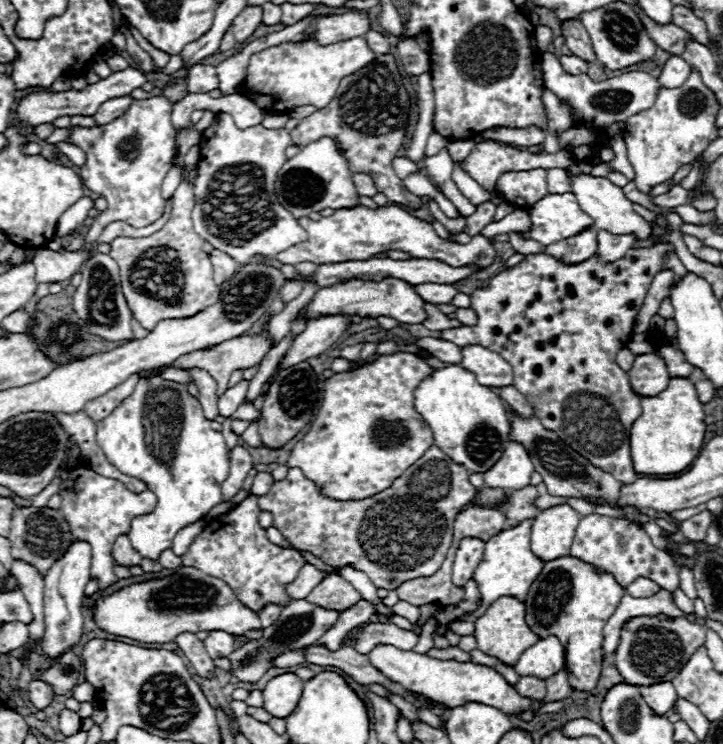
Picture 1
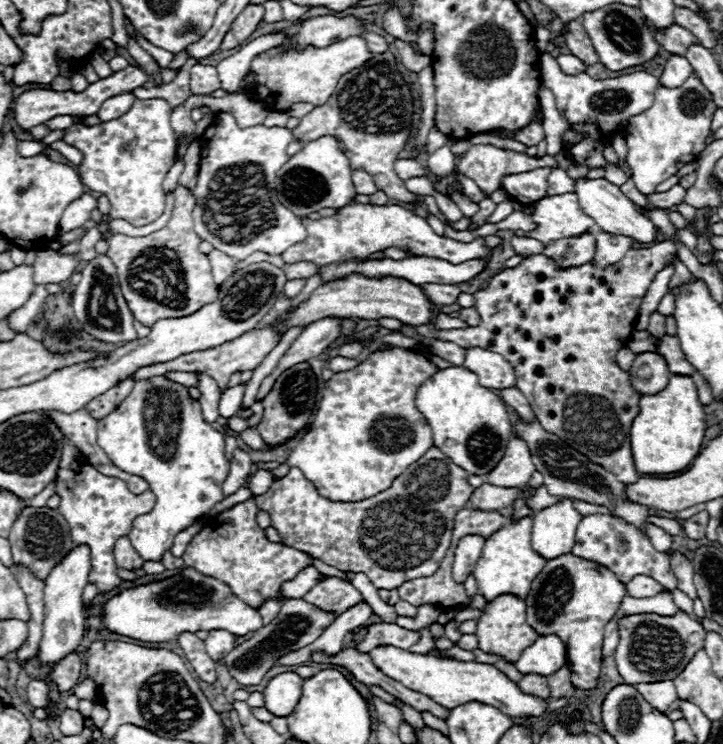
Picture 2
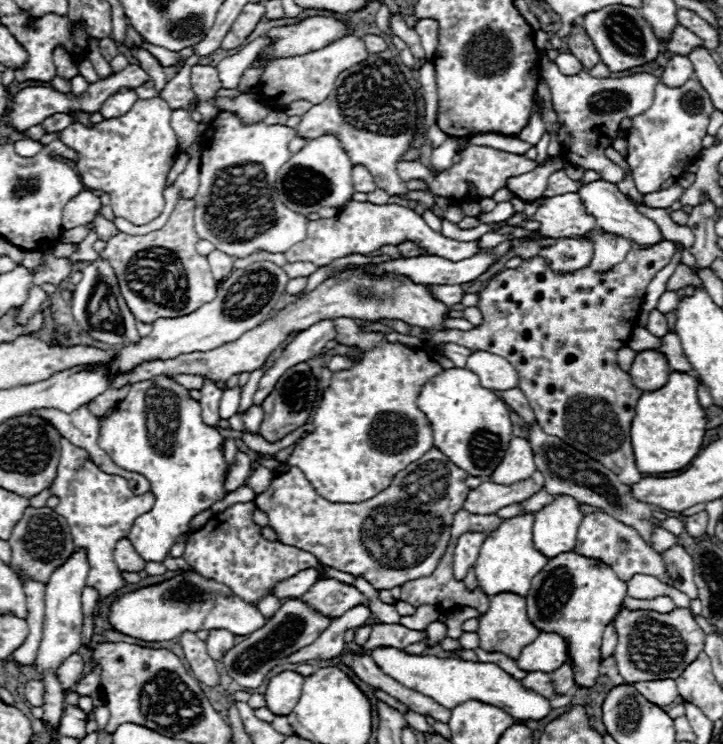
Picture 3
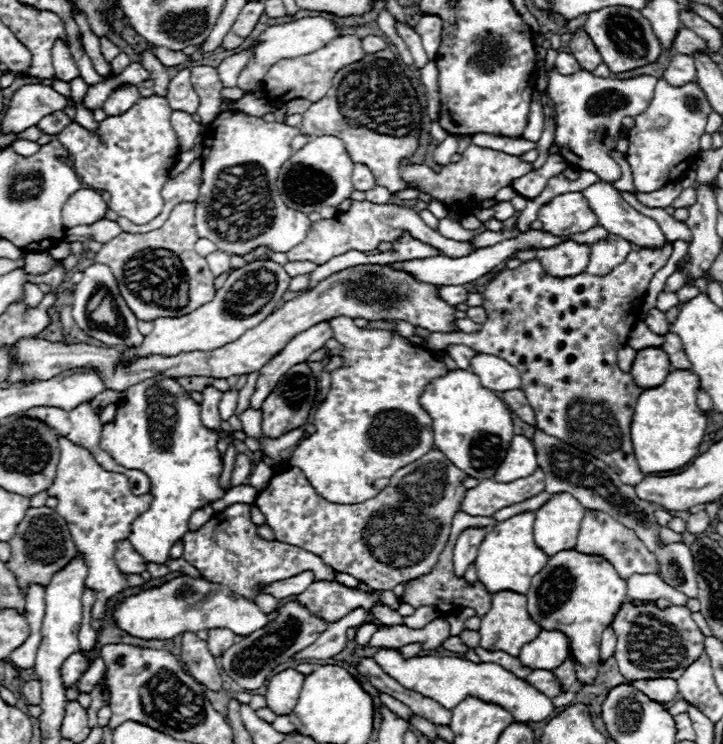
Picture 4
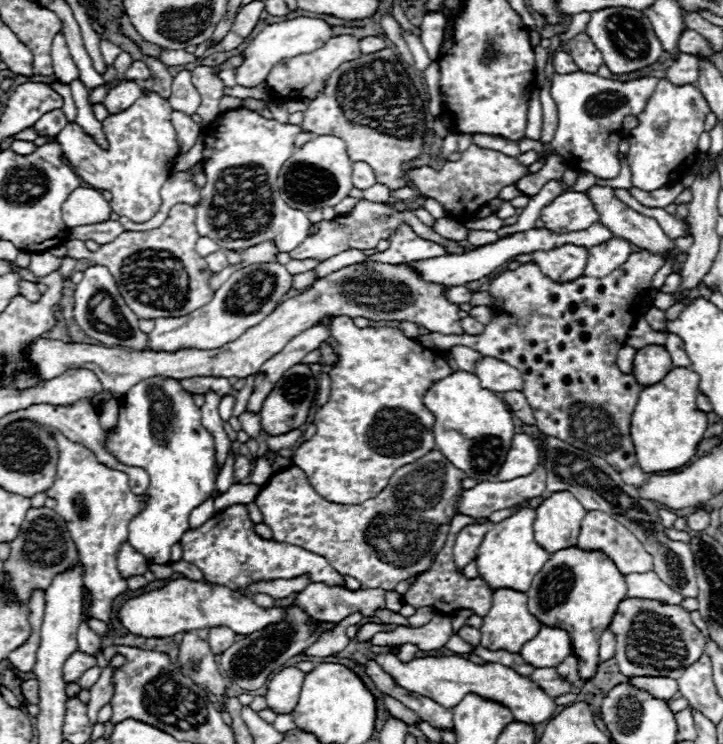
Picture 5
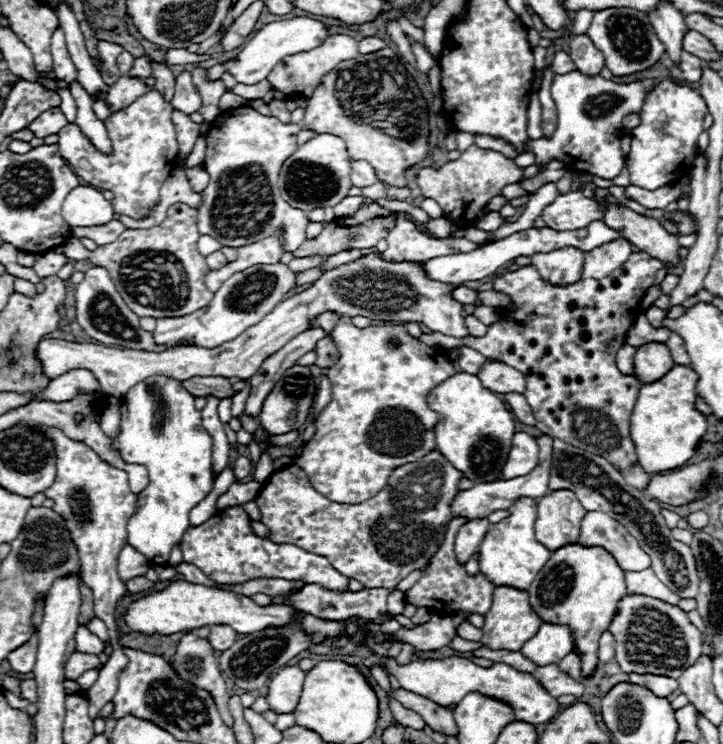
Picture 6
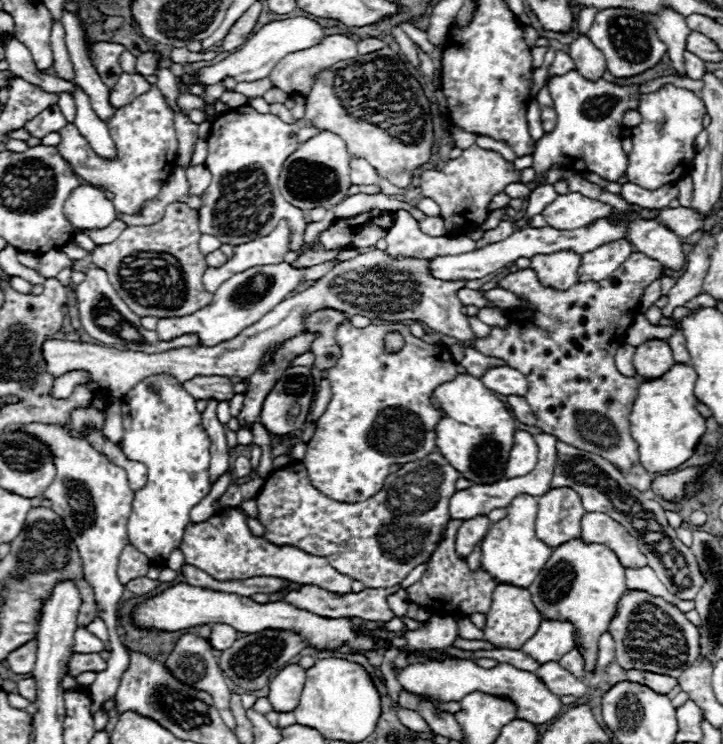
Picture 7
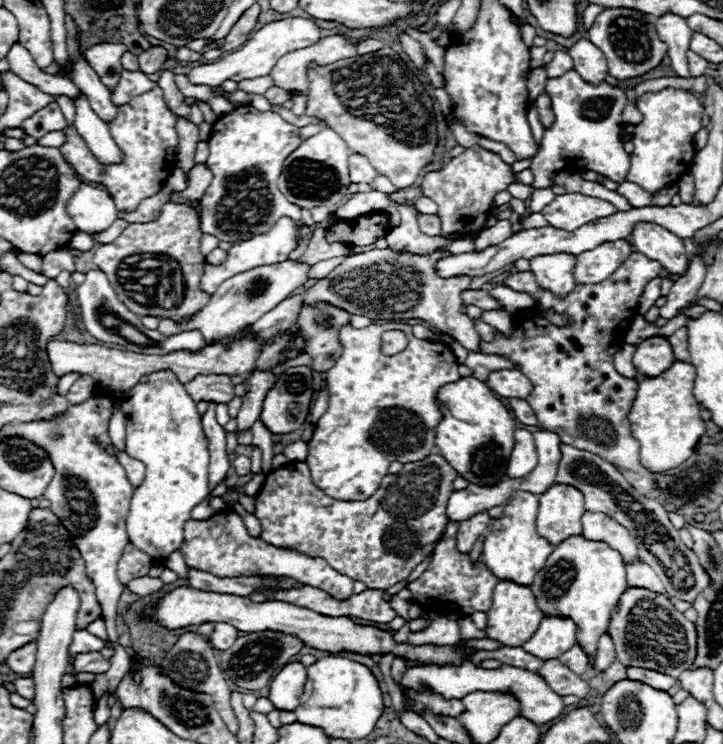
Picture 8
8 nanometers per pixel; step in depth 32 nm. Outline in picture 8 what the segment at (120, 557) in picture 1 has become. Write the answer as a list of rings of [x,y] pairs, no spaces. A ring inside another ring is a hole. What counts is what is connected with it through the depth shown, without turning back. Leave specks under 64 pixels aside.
[[[128,544],[124,548],[122,558],[120,558],[120,562],[118,563],[117,574],[119,581],[122,581],[123,585],[127,585],[132,578],[146,576],[148,570],[154,566],[152,562],[154,560],[146,552],[142,552],[136,546]]]

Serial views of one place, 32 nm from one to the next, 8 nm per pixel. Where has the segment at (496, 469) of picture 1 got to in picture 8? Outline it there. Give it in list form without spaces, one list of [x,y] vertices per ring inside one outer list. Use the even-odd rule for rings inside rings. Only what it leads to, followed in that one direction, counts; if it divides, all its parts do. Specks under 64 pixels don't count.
[[[518,428],[516,430],[516,446],[508,460],[508,476],[522,478],[522,476],[530,474],[536,468],[536,464],[538,464],[538,454],[536,454],[532,432]]]

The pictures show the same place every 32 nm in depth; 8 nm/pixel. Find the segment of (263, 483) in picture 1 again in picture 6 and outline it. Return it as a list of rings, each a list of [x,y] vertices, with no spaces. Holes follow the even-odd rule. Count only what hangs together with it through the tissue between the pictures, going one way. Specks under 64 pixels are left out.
[[[266,450],[266,452],[262,452],[262,456],[260,456],[260,460],[258,460],[256,468],[254,468],[254,480],[264,482],[272,472],[274,472],[274,468],[272,468],[272,458],[270,458],[270,454],[268,454],[268,450]]]

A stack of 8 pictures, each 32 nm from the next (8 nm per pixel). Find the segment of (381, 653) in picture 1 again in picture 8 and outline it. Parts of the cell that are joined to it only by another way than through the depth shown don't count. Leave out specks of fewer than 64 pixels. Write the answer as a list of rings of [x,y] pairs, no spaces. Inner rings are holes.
[[[464,662],[464,666],[426,664],[426,666],[414,666],[414,668],[406,670],[402,676],[402,686],[414,688],[414,686],[420,686],[420,682],[430,686],[444,698],[464,698],[468,692],[476,692],[476,690],[484,690],[484,692],[510,690],[520,700],[520,716],[526,716],[528,720],[532,720],[536,724],[546,724],[564,714],[562,696],[556,694],[542,676],[528,672],[528,670],[514,668],[514,666],[502,666],[498,670],[484,670],[484,668],[476,668],[472,662]]]

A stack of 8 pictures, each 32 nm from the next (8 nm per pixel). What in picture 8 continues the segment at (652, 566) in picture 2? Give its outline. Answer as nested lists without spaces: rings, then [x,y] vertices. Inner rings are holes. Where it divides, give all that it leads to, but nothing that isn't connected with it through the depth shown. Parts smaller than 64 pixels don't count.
[[[584,512],[582,534],[586,538],[604,540],[614,550],[620,550],[626,564],[630,560],[638,558],[636,542],[632,540],[630,532],[624,526],[620,526],[616,520],[612,520],[608,514],[604,514],[604,512]]]

